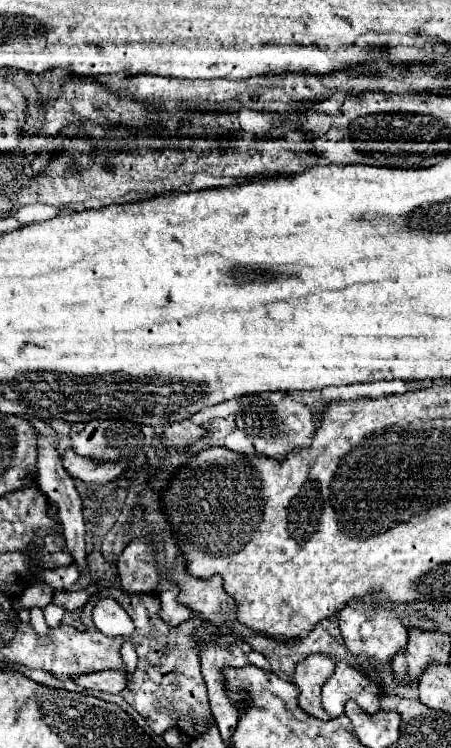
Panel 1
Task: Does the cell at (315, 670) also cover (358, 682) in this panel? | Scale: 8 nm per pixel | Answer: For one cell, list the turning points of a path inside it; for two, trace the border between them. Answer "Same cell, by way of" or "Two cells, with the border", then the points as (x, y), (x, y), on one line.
Two cells, with the border (330, 719), (329, 714), (327, 714), (327, 712), (323, 710), (321, 694), (322, 687), (325, 685), (325, 682), (334, 674), (336, 663)

